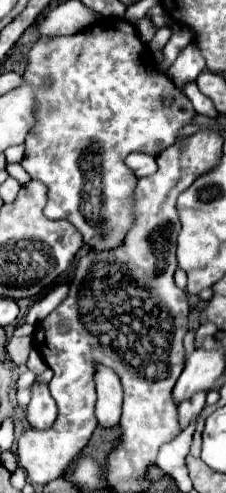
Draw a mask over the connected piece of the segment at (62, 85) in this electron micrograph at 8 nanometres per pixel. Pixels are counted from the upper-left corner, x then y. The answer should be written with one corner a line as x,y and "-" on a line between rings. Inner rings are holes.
101,18
73,36
41,36
29,50
29,62
23,76
37,94
37,122
25,138
25,156
21,166
33,180
47,186
47,204
43,214
51,220
69,220
93,250
119,246
133,224
131,196
137,184
135,174
125,166
125,158
131,152
161,154
169,146
177,144
179,130
195,118
189,98
177,90
169,76
161,74
149,48
141,42
137,28
125,18
-
47,77
53,78
49,88
43,86
43,78
-
165,98
173,100
171,106
165,106

